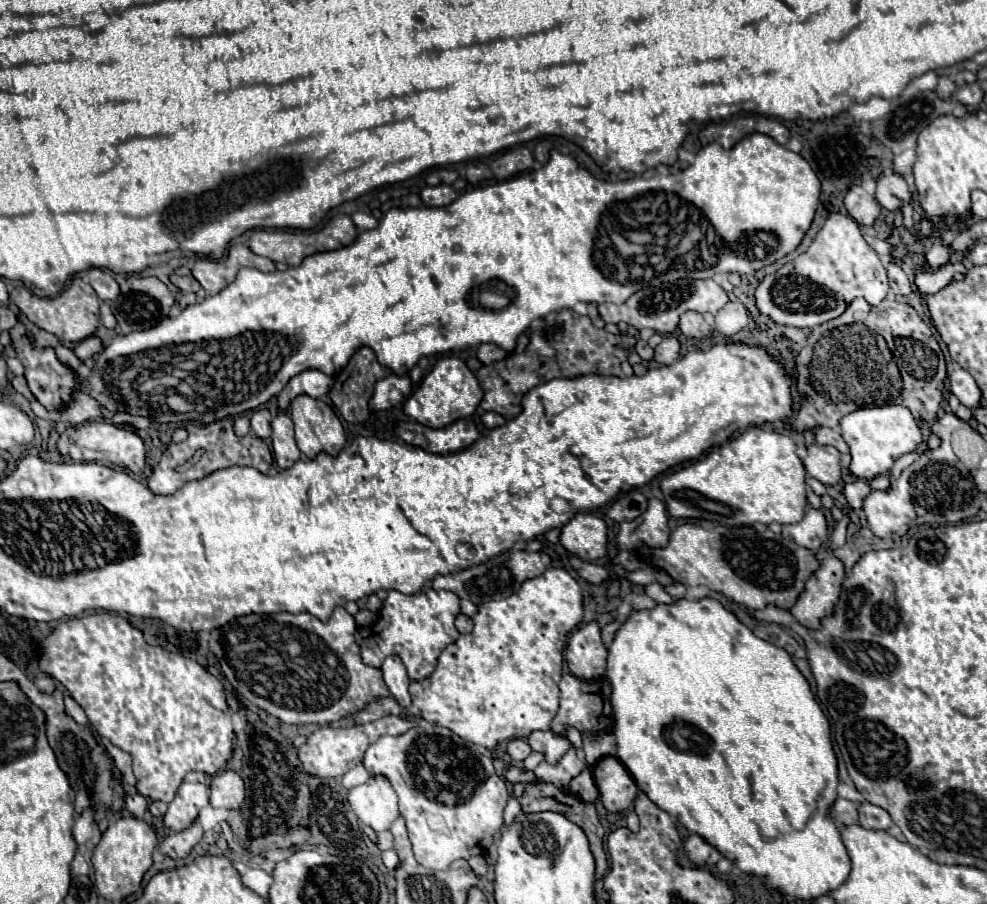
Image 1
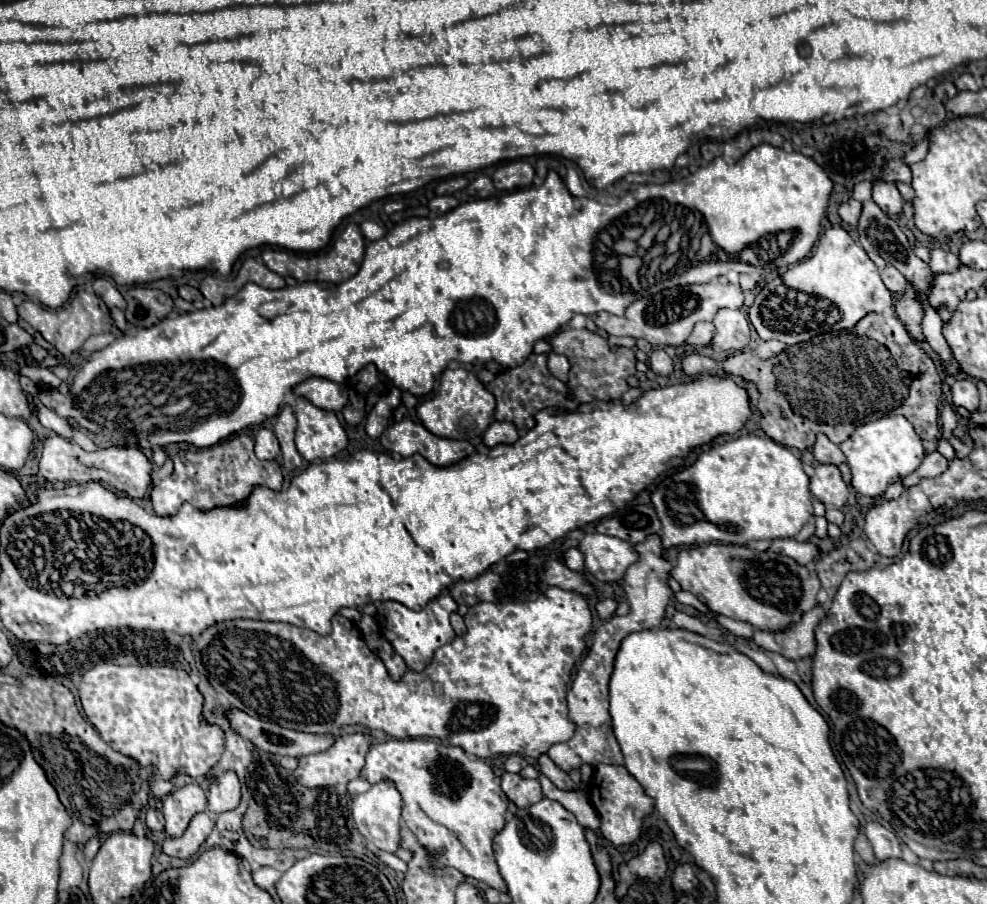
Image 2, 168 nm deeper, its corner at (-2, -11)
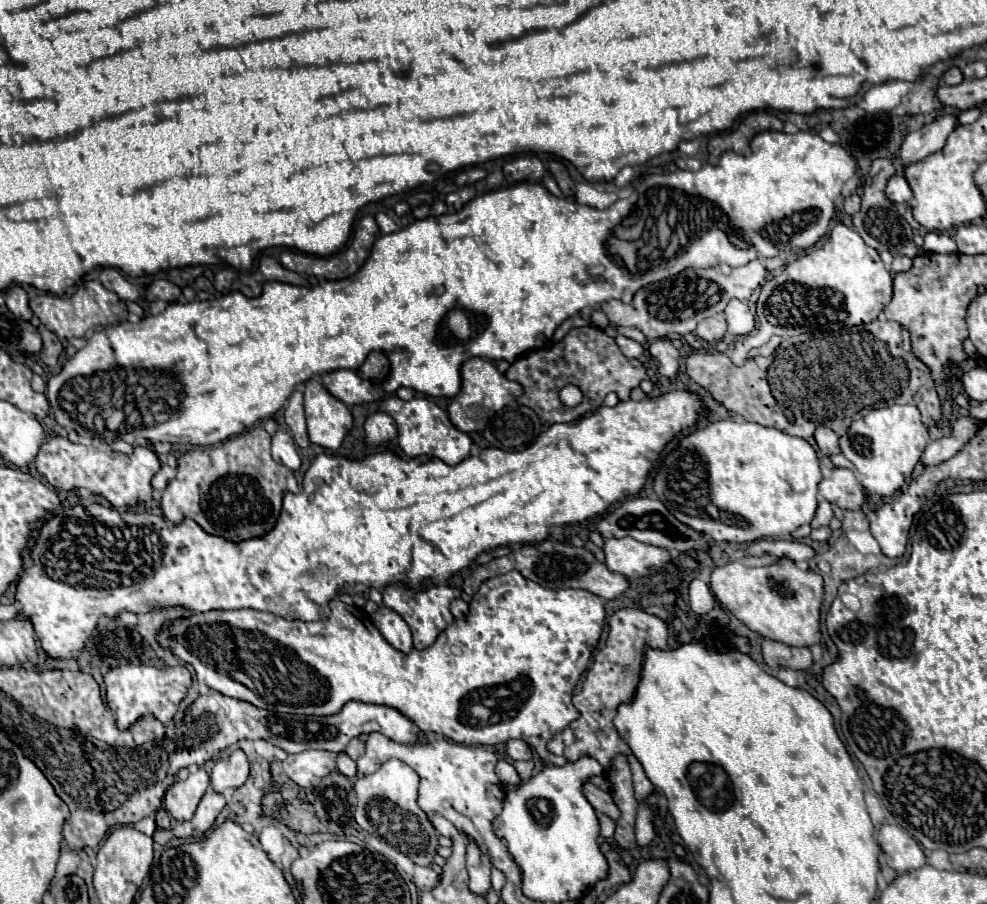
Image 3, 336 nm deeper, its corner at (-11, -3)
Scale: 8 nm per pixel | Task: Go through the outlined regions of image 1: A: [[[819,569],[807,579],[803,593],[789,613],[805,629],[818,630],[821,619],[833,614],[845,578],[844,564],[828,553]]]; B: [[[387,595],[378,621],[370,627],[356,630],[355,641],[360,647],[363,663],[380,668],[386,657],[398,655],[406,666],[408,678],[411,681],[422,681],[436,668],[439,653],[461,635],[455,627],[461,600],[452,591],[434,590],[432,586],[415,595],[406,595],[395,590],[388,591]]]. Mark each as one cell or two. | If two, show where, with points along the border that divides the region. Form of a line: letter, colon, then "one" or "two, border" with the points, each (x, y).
A: one
B: one

